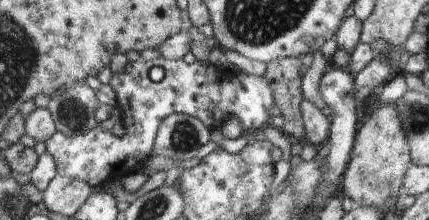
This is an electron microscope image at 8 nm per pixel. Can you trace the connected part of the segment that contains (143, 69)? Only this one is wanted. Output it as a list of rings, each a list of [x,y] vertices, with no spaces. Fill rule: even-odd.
[[[140,57],[129,61],[122,72],[113,74],[109,84],[115,92],[117,107],[121,109],[120,118],[125,127],[123,136],[116,136],[98,125],[89,132],[71,137],[57,130],[46,143],[59,175],[87,182],[93,188],[102,186],[111,178],[141,171],[153,152],[158,128],[166,116],[185,113],[198,118],[211,130],[219,130],[233,116],[239,120],[243,133],[249,136],[250,130],[259,130],[263,122],[269,122],[269,108],[273,106],[273,90],[265,76],[224,69],[209,60],[187,64],[183,59],[158,57],[146,61]],[[153,66],[163,68],[164,76],[159,82],[149,78]]]

